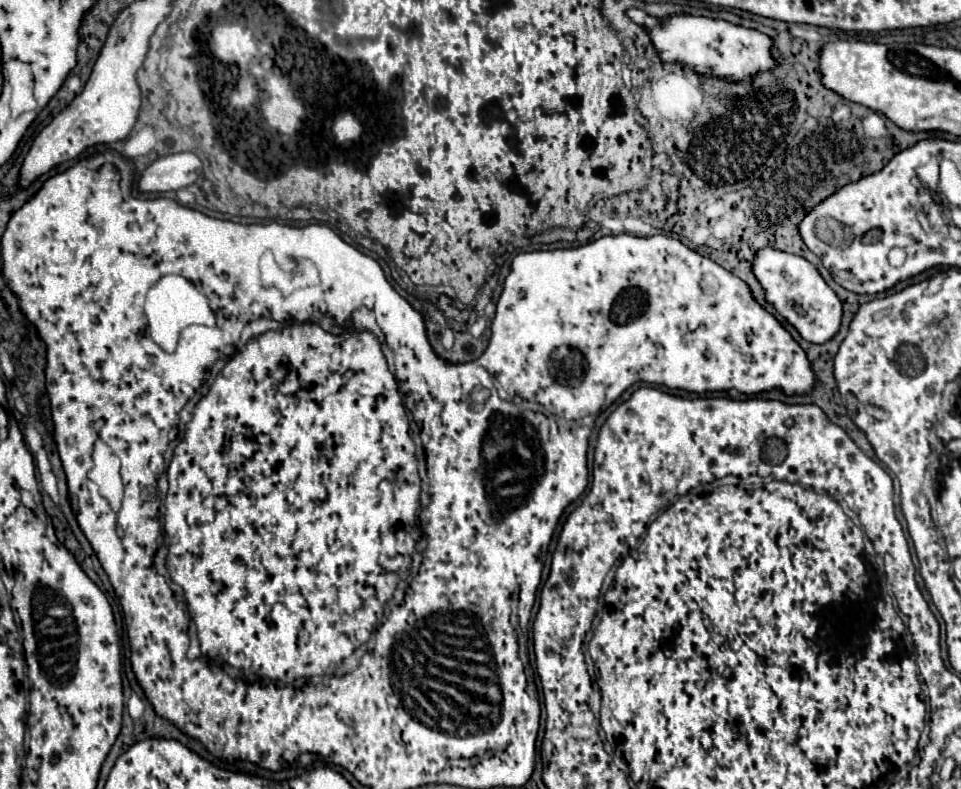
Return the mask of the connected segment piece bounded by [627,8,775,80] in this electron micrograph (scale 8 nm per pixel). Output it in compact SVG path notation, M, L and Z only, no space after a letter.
M629 8L627 16L635 20L637 24L643 24L649 28L651 40L655 48L659 48L661 58L665 62L685 62L695 72L711 72L717 76L725 76L731 80L751 80L755 72L769 70L775 66L775 60L771 58L771 38L743 28L729 24L725 20L711 20L711 18L699 18L699 16L671 16L665 22L657 22L655 18L647 16L639 8Z

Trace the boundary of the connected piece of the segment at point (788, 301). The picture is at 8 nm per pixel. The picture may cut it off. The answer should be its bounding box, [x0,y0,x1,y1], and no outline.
[753,248,843,344]

